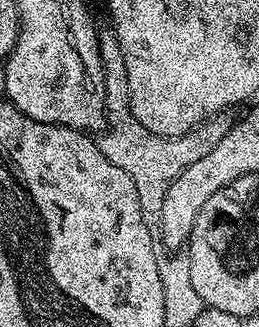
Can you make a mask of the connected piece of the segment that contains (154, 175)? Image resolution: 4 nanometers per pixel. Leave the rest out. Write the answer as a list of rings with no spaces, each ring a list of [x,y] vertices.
[[[105,25],[100,28],[97,44],[101,54],[101,64],[105,70],[105,118],[107,126],[100,136],[101,151],[111,161],[111,165],[119,165],[135,181],[135,193],[139,193],[139,209],[143,209],[143,221],[151,229],[161,226],[161,214],[163,213],[163,197],[167,197],[167,189],[171,189],[171,181],[187,169],[187,165],[199,161],[223,137],[227,129],[231,129],[237,122],[239,115],[236,110],[221,111],[205,120],[201,126],[186,135],[180,135],[174,139],[168,139],[162,135],[151,133],[131,113],[129,108],[129,96],[125,89],[127,81],[127,65],[123,61],[123,49],[117,40],[117,32],[112,26]]]

